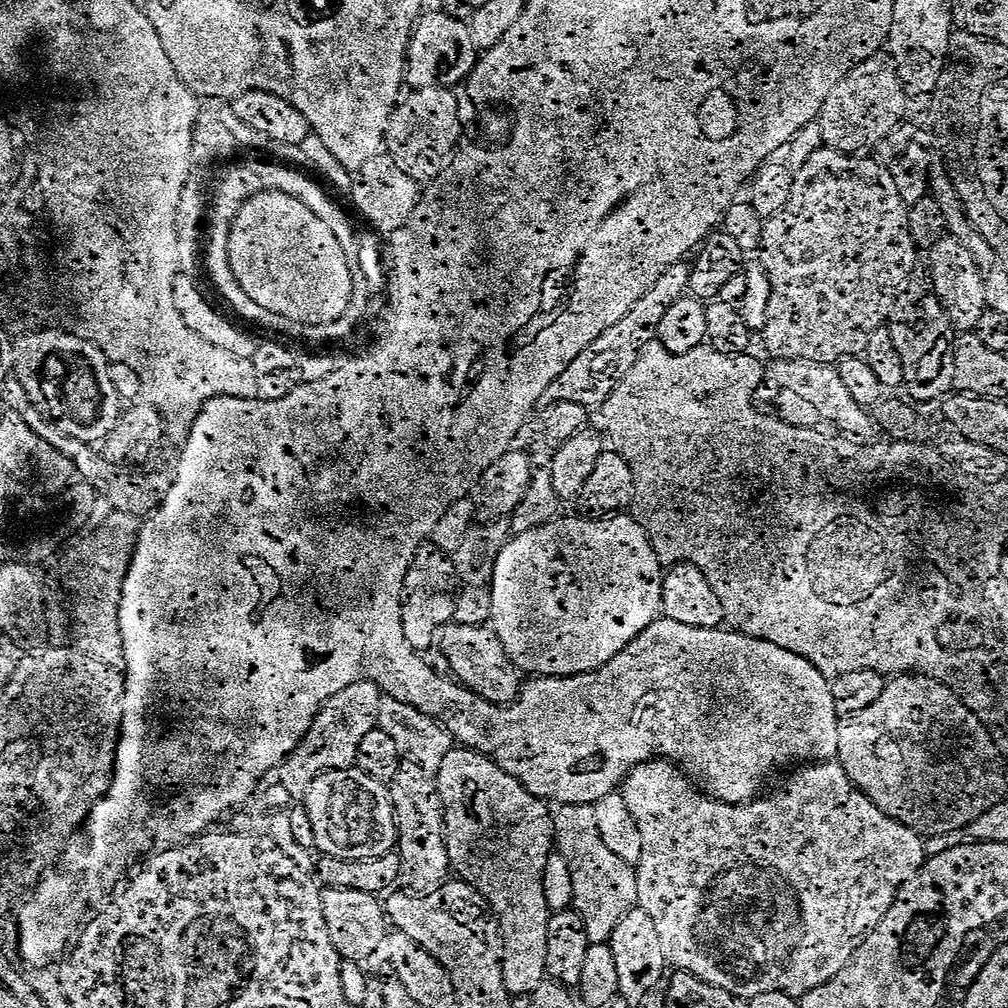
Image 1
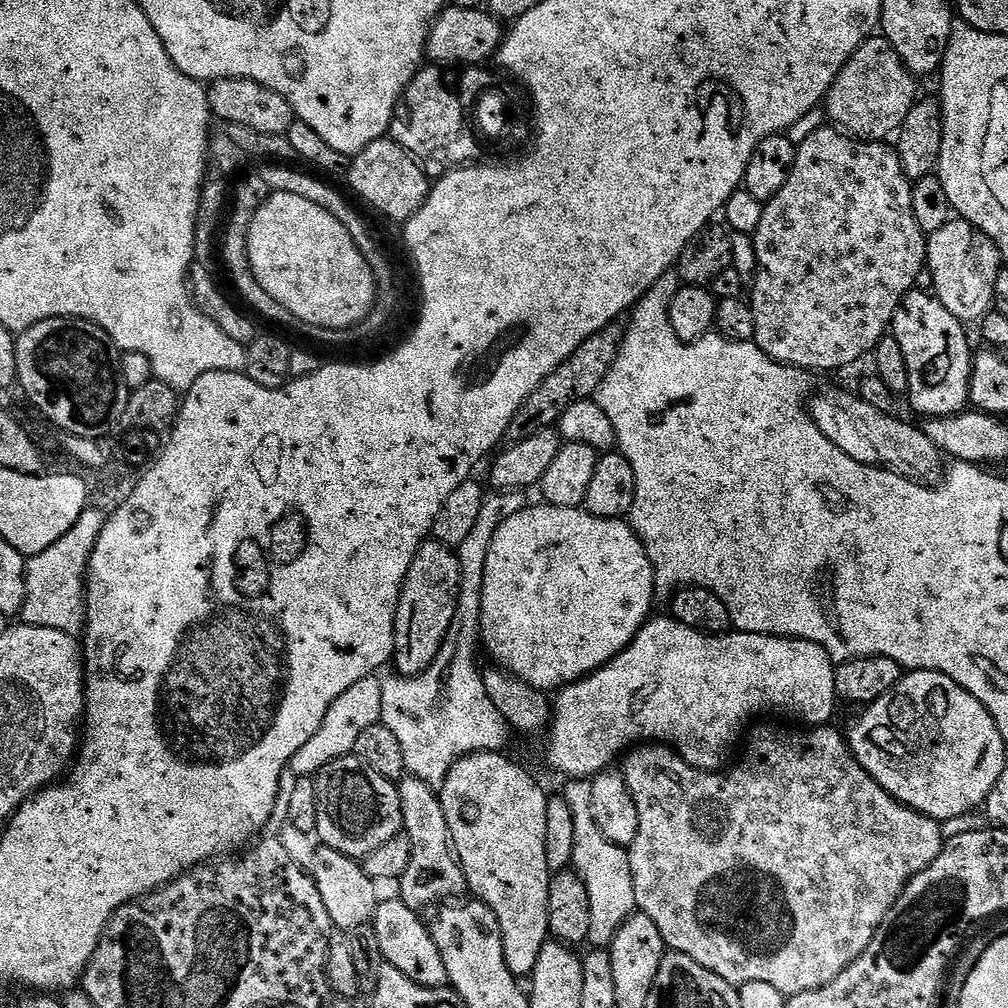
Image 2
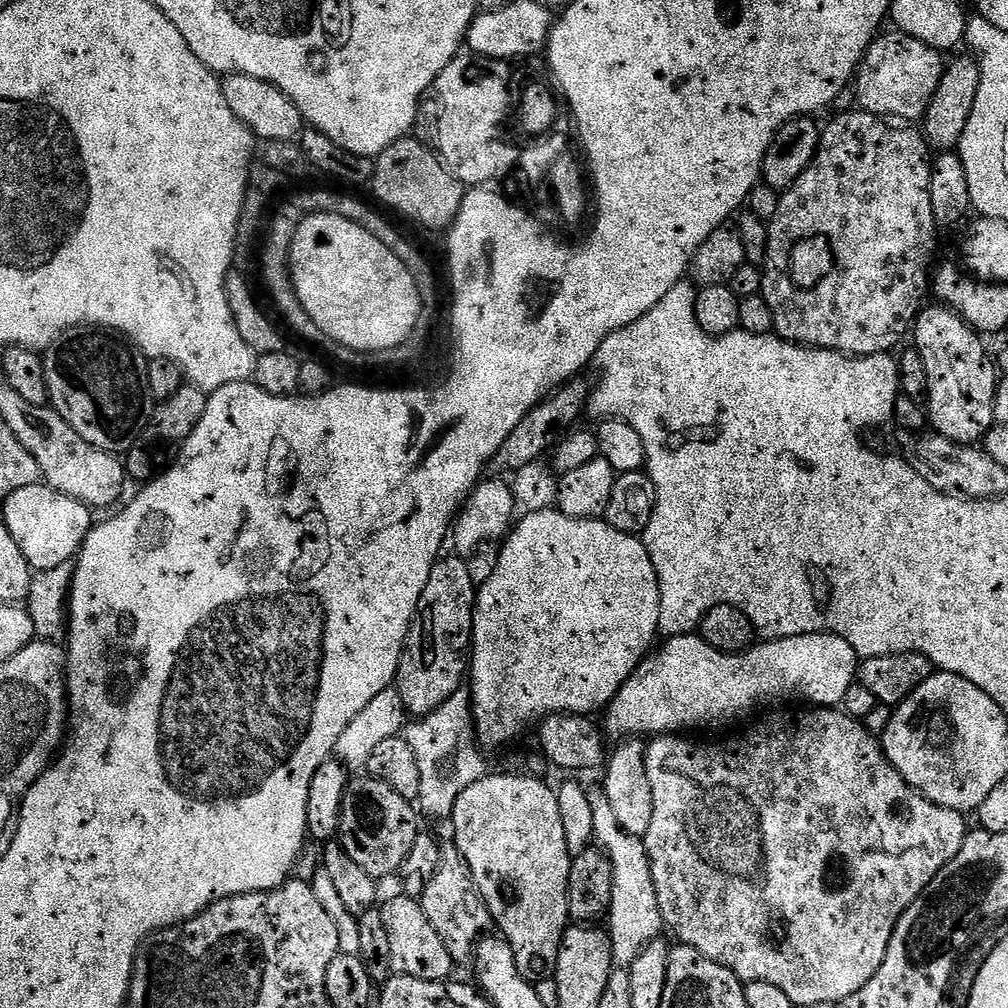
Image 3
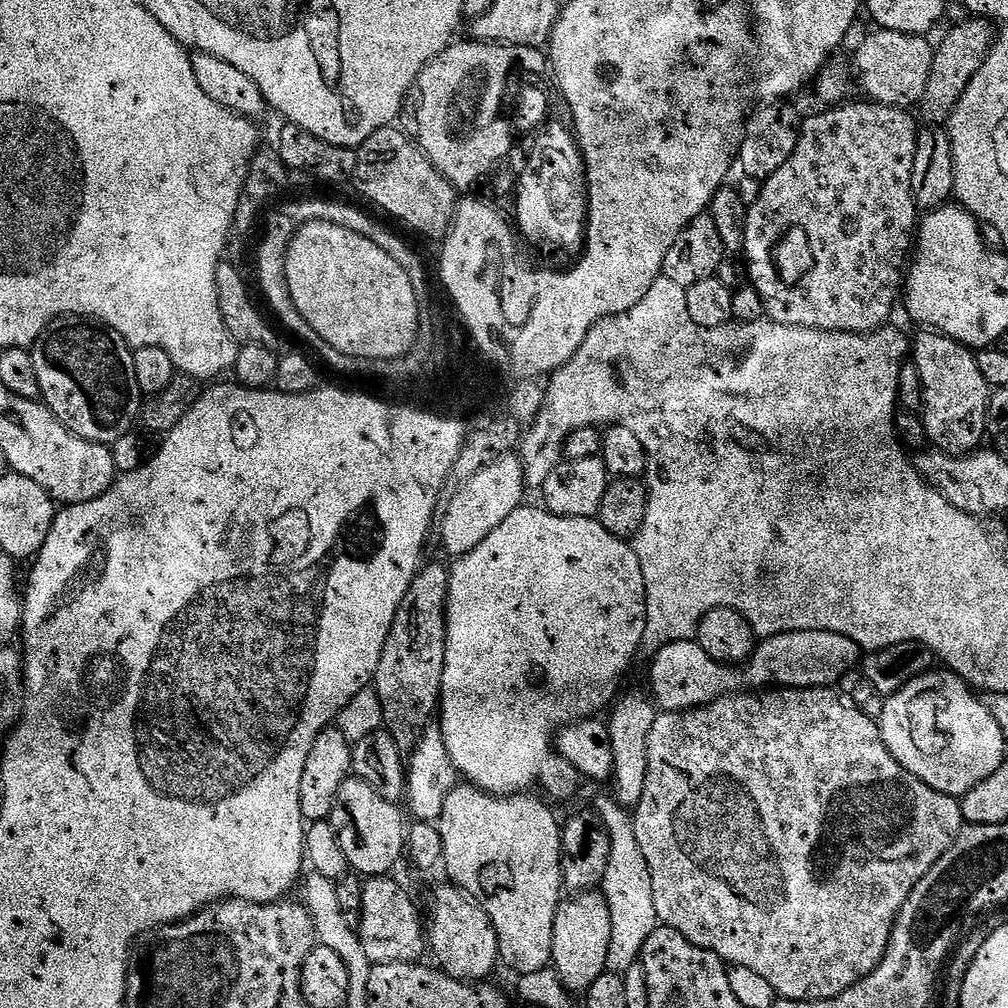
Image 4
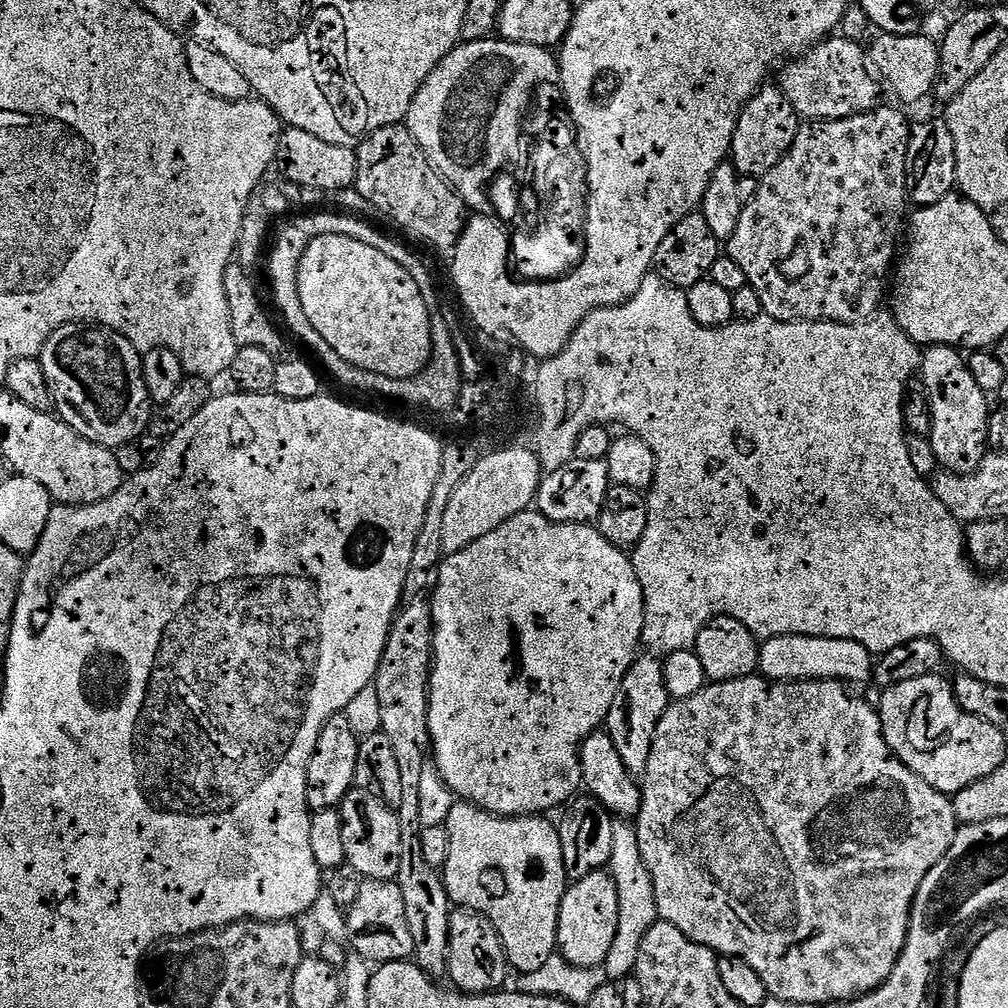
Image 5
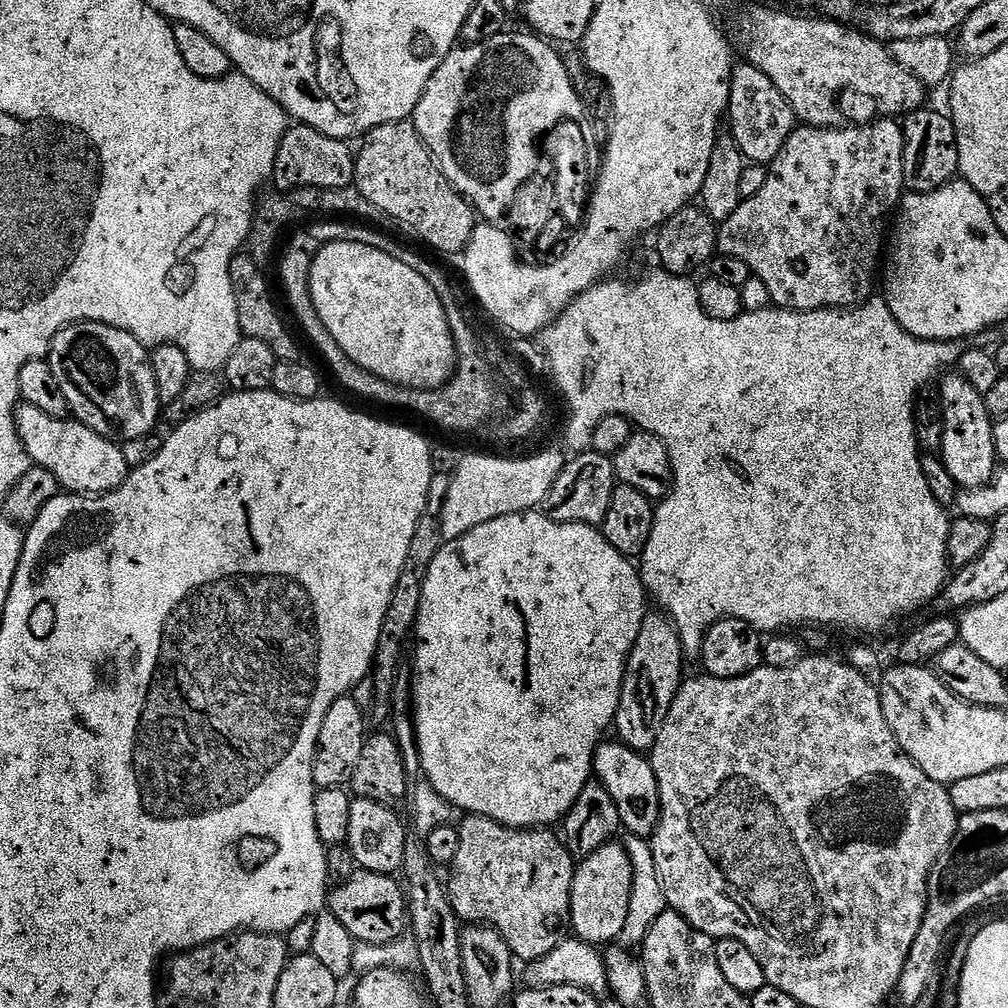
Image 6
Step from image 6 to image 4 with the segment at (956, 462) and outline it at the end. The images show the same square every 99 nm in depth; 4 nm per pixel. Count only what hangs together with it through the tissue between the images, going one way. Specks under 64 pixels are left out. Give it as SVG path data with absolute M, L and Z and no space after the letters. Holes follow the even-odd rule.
M924 330L914 340L914 363L924 388L922 419L927 439L937 449L952 456L966 456L981 447L988 432L990 389L978 370L973 349L965 348L939 332ZM916 356L916 357L915 357Z

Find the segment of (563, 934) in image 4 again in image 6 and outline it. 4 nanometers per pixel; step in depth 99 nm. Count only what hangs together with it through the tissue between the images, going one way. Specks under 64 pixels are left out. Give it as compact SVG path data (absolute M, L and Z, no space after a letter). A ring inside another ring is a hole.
M613 842L602 846L576 864L572 879L572 918L570 928L575 939L593 946L619 941L630 909L632 886L631 858L625 845Z

